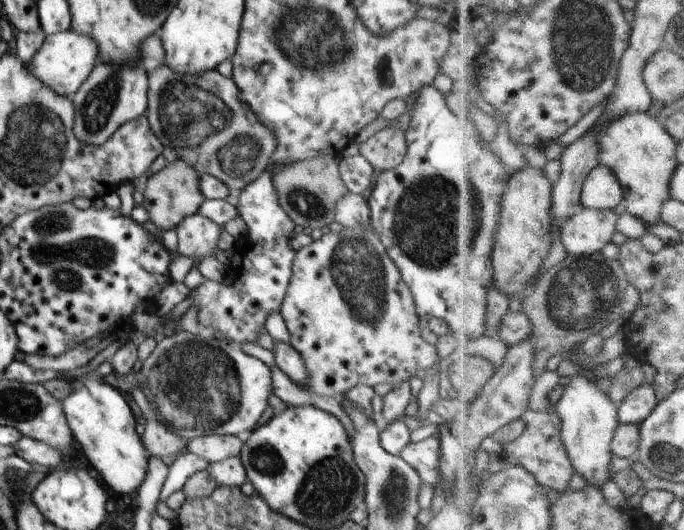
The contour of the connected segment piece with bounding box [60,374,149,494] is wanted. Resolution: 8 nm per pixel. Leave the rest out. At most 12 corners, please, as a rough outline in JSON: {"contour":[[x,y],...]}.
{"contour":[[96,374],[60,402],[74,440],[118,494],[149,456],[126,398]]}

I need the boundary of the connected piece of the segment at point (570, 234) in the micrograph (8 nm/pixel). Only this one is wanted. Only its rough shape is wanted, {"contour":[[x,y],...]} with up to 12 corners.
{"contour":[[581,209],[562,228],[569,255],[603,253],[616,212]]}

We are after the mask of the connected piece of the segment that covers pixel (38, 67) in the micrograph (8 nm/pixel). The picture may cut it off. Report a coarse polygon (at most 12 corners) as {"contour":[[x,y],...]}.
{"contour":[[67,29],[46,35],[27,69],[72,98],[99,47]]}

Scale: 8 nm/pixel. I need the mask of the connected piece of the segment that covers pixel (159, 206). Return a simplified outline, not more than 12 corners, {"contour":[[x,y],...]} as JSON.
{"contour":[[180,158],[148,174],[141,204],[154,230],[175,230],[205,200]]}

